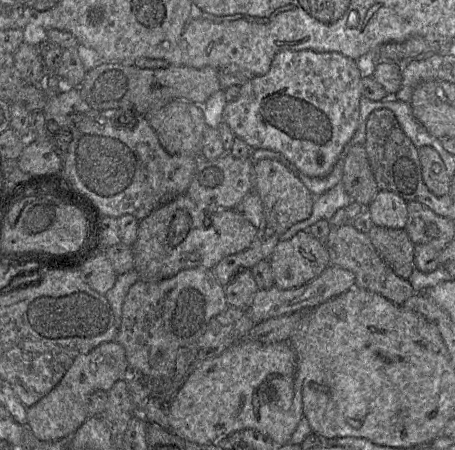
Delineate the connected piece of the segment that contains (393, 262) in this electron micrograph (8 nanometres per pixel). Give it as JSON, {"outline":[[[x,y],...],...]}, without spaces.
{"outline":[[[373,226],[368,232],[379,256],[402,279],[407,280],[414,269],[414,244],[404,229]]]}

